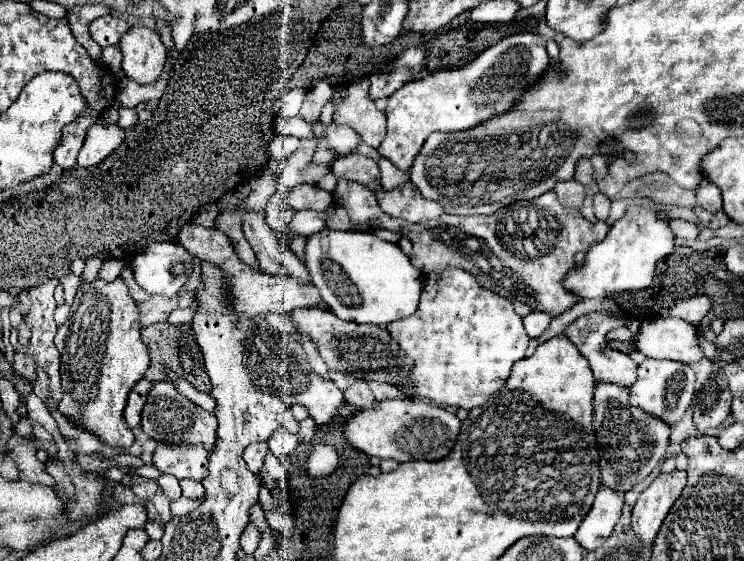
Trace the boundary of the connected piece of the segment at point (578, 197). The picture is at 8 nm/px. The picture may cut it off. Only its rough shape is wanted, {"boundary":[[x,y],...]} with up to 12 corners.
{"boundary":[[559,182],[553,192],[569,208],[581,208],[585,186]]}

